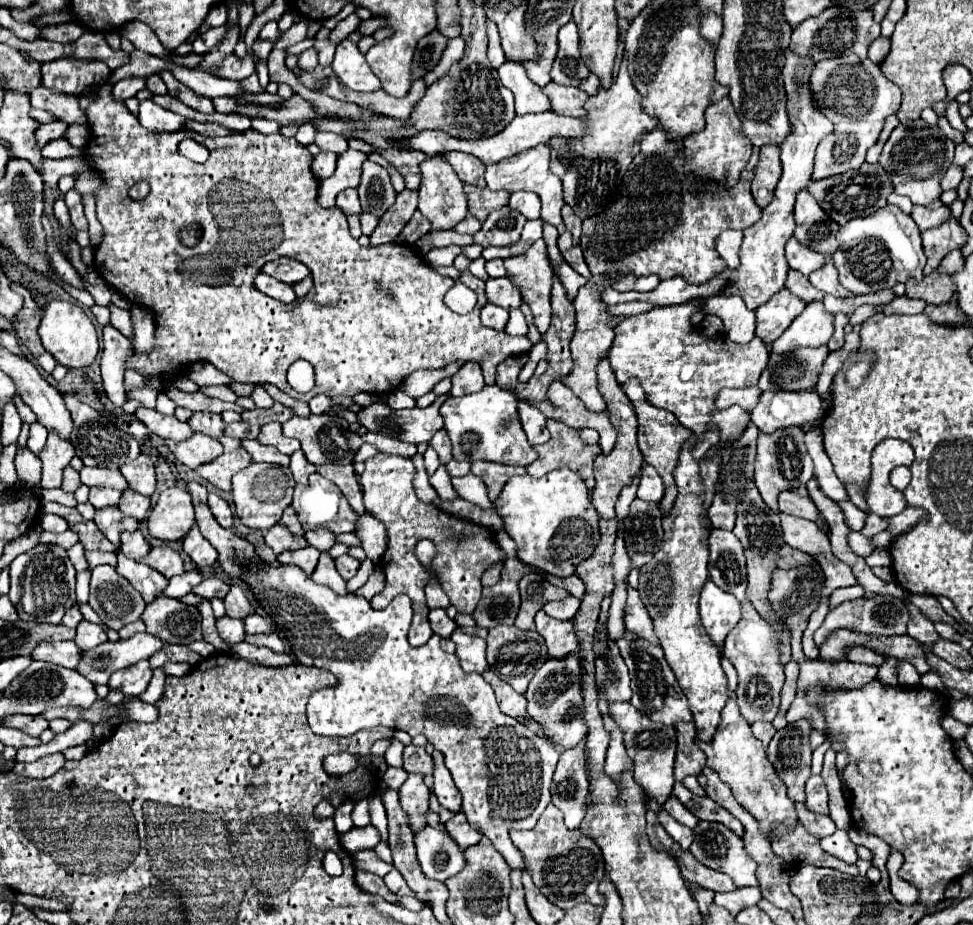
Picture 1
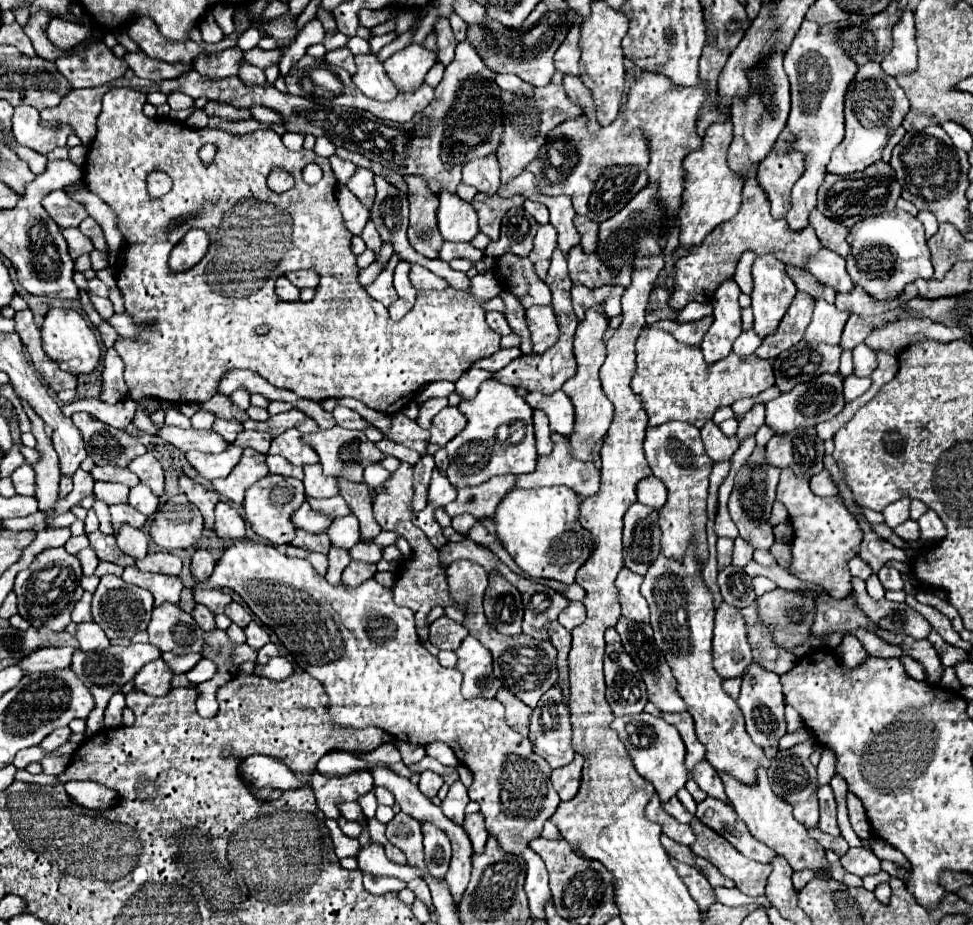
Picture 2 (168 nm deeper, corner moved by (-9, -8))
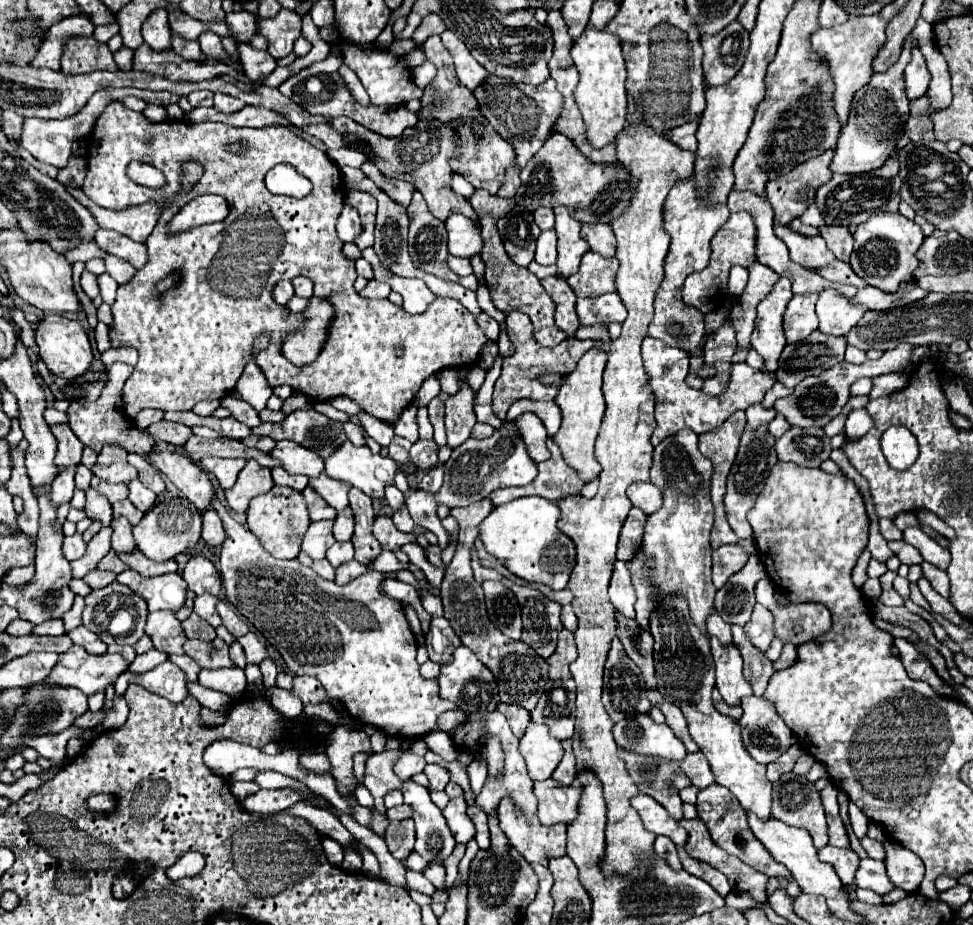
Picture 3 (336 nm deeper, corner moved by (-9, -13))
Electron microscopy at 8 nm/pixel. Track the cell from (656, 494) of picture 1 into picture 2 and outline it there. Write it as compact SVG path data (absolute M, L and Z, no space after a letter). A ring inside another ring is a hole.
M647 476L637 484L637 500L645 506L659 510L667 502L667 488L655 476Z

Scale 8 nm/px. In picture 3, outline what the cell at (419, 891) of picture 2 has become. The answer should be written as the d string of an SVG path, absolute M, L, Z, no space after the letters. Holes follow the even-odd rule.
M405 869L405 879L407 879L409 889L415 889L415 891L425 893L425 895L433 895L435 893L435 889L431 887L431 883L421 873L415 873L411 869Z

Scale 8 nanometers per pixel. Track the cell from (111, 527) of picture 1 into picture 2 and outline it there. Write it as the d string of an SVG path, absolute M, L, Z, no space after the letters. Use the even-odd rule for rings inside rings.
M113 504L111 508L111 520L115 526L115 532L123 526L123 524L131 524L135 528L143 528L143 524L147 522L147 516L143 516L139 510L135 510L129 504Z

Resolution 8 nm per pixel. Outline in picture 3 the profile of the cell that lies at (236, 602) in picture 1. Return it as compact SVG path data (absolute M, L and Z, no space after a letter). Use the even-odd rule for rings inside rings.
M221 601L221 603L217 605L217 613L221 615L223 625L229 629L229 633L231 633L233 637L241 637L241 635L249 633L249 627L247 627L245 619L243 619L227 601Z

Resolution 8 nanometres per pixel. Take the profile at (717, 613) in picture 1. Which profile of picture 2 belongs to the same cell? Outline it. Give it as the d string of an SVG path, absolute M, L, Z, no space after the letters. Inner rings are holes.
M721 604L715 614L713 666L721 678L741 678L753 662L739 608Z

